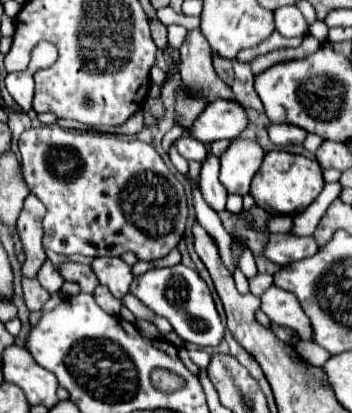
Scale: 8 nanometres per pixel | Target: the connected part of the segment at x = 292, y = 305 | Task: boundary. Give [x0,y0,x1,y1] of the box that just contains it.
[261,284,313,340]

